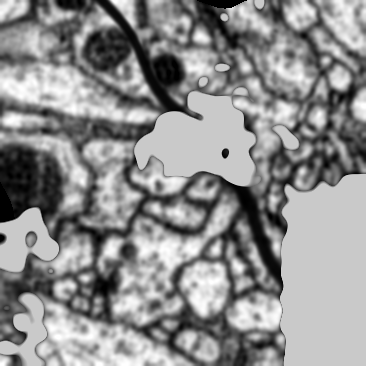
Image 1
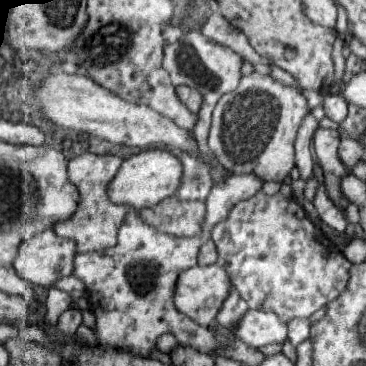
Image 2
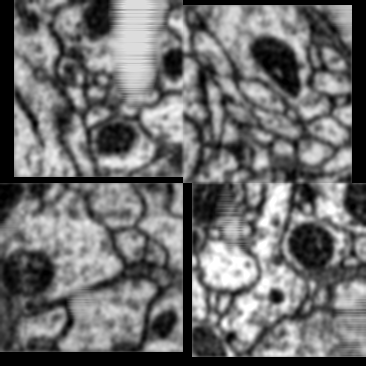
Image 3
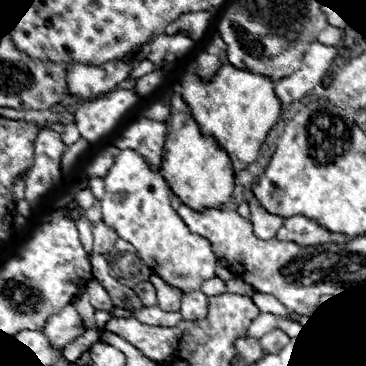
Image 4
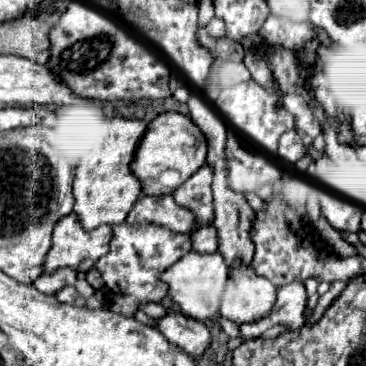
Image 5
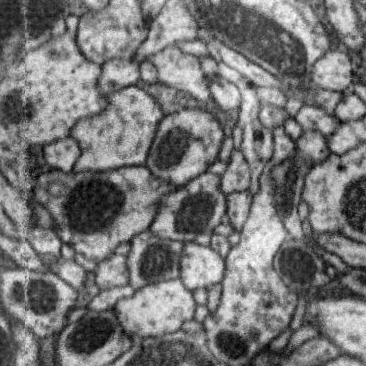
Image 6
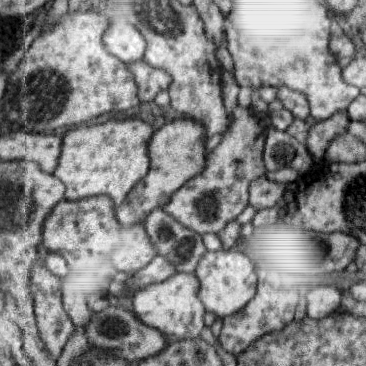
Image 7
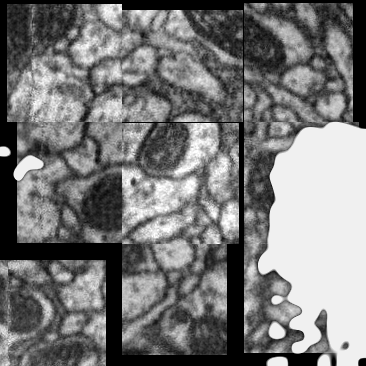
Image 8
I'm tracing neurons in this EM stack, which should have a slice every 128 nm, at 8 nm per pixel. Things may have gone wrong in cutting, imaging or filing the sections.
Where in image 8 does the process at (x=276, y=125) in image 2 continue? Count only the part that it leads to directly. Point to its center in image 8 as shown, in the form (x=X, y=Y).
(x=162, y=228)

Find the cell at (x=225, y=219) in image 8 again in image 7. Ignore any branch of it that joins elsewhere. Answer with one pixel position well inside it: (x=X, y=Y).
(x=264, y=195)

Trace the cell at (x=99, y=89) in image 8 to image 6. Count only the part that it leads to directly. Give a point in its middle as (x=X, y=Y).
(x=116, y=74)

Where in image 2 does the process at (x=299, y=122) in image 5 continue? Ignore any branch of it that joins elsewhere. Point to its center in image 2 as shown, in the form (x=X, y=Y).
(x=336, y=108)

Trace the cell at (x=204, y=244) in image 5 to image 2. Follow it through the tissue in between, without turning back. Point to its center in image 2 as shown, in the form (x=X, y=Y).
(x=208, y=256)

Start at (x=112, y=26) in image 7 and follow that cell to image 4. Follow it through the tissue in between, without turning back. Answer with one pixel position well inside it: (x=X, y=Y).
(x=303, y=230)

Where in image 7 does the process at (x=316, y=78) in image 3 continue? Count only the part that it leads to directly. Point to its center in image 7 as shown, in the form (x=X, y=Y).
(x=360, y=73)

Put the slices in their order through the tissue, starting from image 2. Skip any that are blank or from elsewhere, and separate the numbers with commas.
2, 1, 5, 4, 7, 3, 6, 8

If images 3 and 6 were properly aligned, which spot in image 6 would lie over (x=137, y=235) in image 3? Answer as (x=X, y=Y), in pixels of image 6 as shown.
(x=137, y=66)

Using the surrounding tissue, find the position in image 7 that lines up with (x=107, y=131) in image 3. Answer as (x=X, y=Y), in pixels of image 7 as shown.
(x=93, y=321)

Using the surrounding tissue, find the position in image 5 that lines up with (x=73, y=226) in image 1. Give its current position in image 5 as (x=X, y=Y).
(x=69, y=225)

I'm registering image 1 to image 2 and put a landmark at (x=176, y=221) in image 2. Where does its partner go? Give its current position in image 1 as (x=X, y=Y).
(x=188, y=212)

